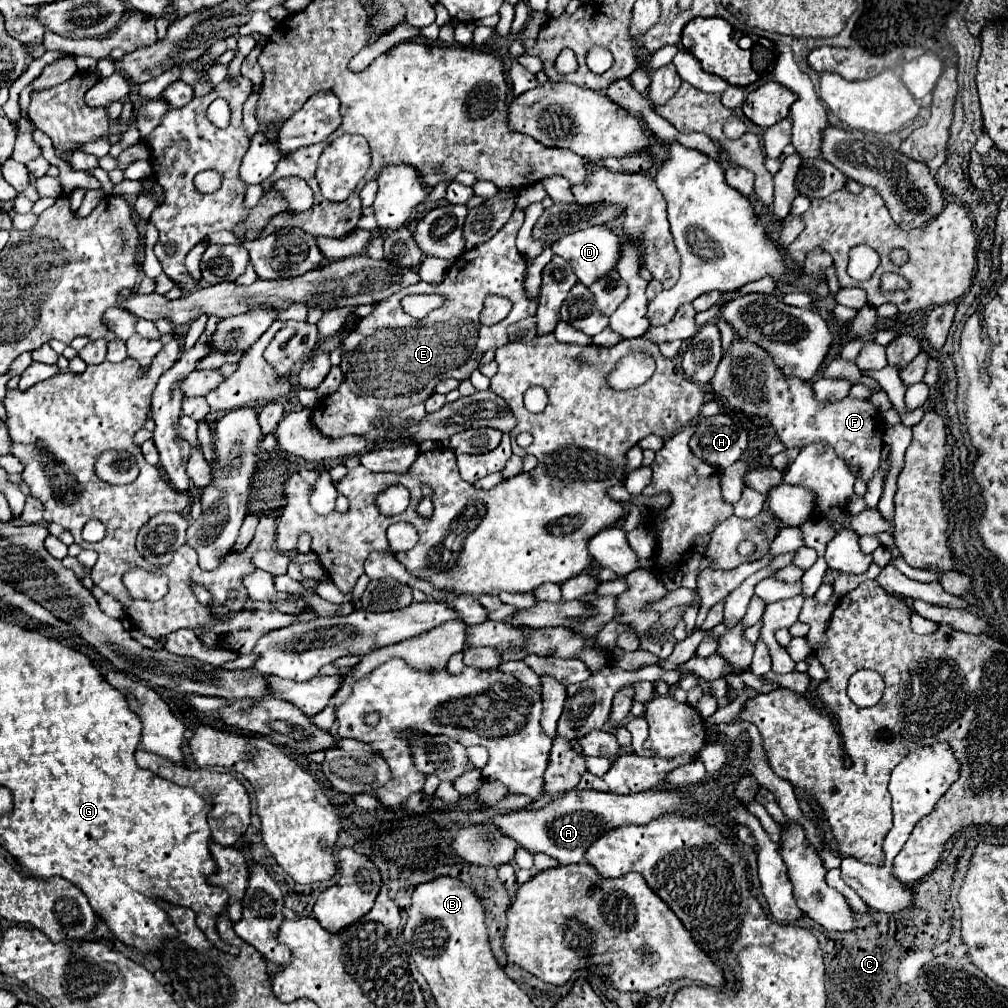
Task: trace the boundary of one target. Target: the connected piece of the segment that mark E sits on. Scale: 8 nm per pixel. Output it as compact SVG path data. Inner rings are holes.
M517 208L509 222L485 244L463 252L449 268L441 284L419 282L399 290L395 296L375 304L373 312L357 322L351 334L345 338L341 370L343 384L339 390L323 400L313 410L313 424L317 430L331 438L357 434L381 448L399 448L413 444L409 438L391 440L387 434L405 432L411 422L421 422L425 412L425 400L433 394L439 380L455 378L465 380L471 370L479 366L481 354L489 348L501 348L507 344L507 326L529 318L537 310L537 302L527 300L523 290L525 258L515 246L517 230L523 224L523 210ZM407 294L443 294L447 304L427 314L423 320L411 318L401 308L401 298ZM489 294L509 298L513 310L509 316L487 328L479 322L483 300ZM401 398L401 400L393 400Z

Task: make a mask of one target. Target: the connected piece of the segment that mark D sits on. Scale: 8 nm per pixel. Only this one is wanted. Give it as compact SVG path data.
M591 226L591 228L585 228L585 230L581 230L581 232L575 232L575 234L571 234L571 236L565 236L563 240L551 244L551 248L553 248L553 252L555 252L557 256L565 258L565 260L571 264L575 276L577 276L579 282L585 284L585 286L591 286L591 284L595 284L597 280L601 280L603 276L607 276L607 274L617 266L617 262L619 262L619 258L621 258L619 238L617 238L617 234L615 234L613 230L609 230L607 226Z

